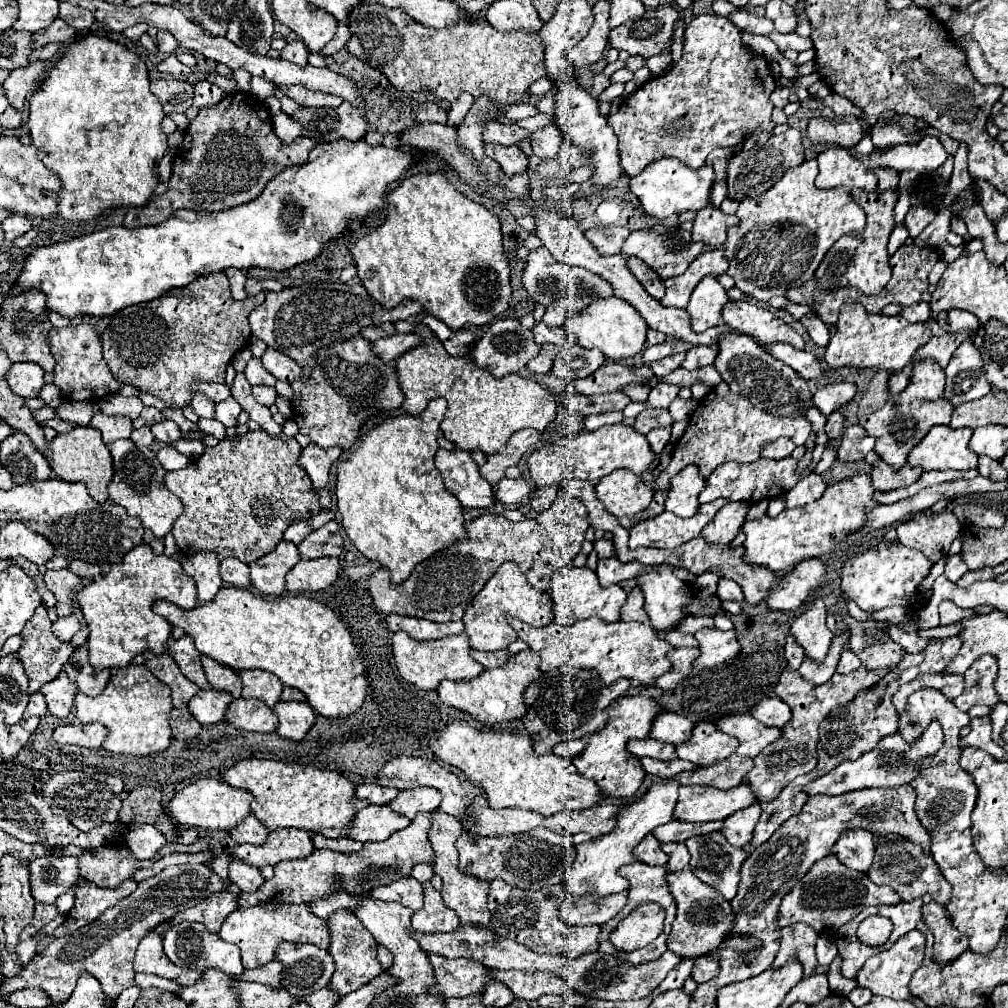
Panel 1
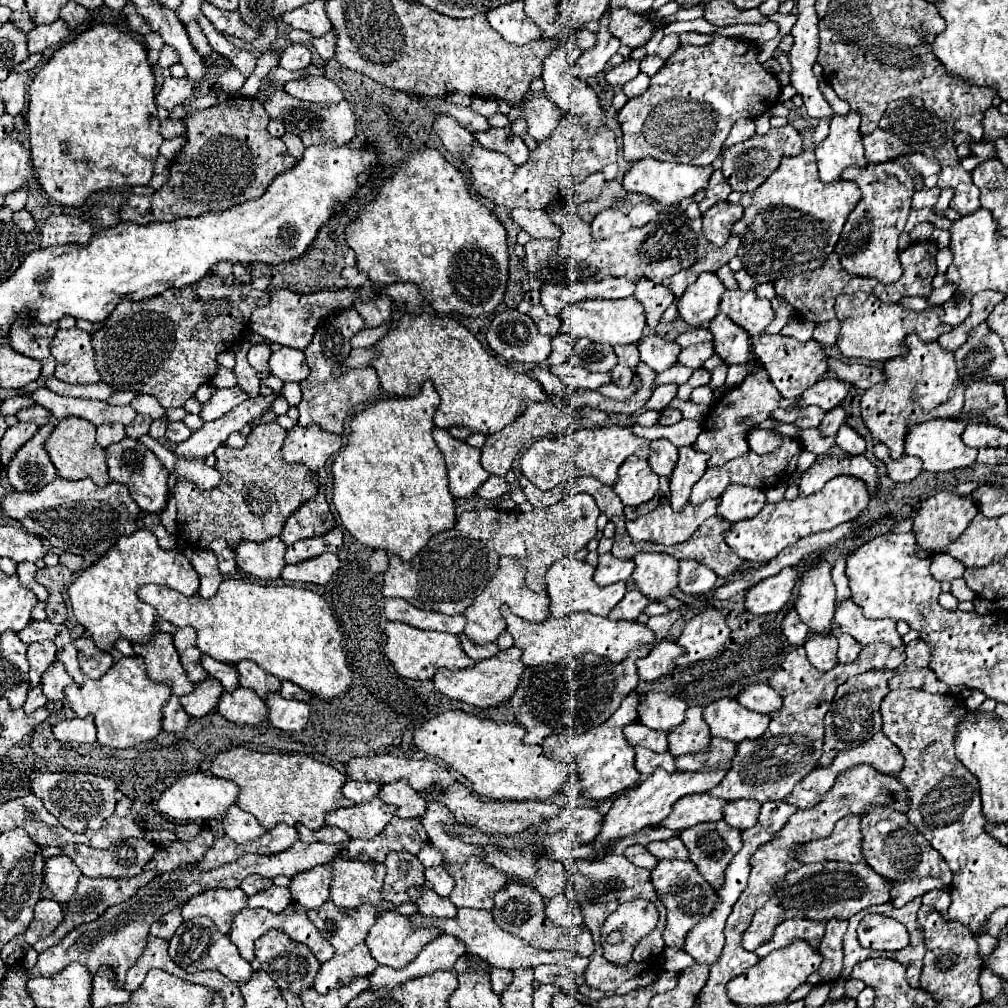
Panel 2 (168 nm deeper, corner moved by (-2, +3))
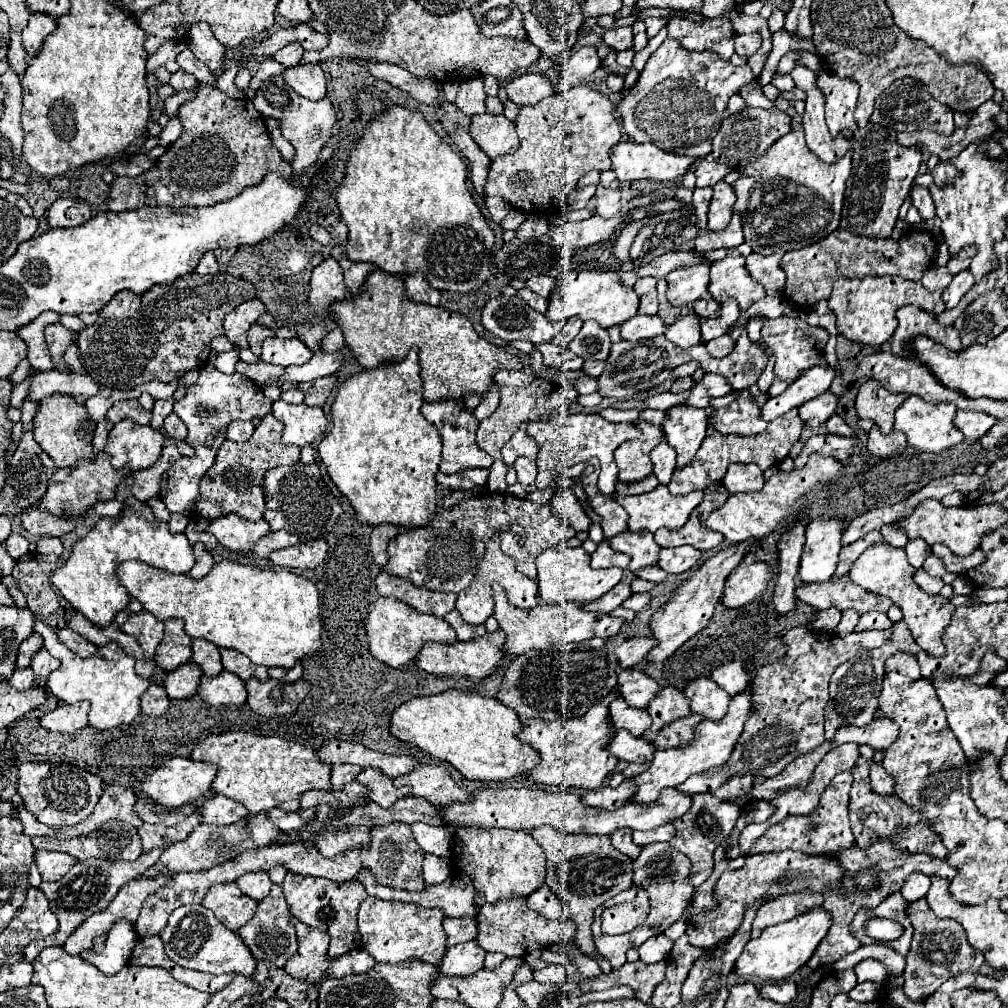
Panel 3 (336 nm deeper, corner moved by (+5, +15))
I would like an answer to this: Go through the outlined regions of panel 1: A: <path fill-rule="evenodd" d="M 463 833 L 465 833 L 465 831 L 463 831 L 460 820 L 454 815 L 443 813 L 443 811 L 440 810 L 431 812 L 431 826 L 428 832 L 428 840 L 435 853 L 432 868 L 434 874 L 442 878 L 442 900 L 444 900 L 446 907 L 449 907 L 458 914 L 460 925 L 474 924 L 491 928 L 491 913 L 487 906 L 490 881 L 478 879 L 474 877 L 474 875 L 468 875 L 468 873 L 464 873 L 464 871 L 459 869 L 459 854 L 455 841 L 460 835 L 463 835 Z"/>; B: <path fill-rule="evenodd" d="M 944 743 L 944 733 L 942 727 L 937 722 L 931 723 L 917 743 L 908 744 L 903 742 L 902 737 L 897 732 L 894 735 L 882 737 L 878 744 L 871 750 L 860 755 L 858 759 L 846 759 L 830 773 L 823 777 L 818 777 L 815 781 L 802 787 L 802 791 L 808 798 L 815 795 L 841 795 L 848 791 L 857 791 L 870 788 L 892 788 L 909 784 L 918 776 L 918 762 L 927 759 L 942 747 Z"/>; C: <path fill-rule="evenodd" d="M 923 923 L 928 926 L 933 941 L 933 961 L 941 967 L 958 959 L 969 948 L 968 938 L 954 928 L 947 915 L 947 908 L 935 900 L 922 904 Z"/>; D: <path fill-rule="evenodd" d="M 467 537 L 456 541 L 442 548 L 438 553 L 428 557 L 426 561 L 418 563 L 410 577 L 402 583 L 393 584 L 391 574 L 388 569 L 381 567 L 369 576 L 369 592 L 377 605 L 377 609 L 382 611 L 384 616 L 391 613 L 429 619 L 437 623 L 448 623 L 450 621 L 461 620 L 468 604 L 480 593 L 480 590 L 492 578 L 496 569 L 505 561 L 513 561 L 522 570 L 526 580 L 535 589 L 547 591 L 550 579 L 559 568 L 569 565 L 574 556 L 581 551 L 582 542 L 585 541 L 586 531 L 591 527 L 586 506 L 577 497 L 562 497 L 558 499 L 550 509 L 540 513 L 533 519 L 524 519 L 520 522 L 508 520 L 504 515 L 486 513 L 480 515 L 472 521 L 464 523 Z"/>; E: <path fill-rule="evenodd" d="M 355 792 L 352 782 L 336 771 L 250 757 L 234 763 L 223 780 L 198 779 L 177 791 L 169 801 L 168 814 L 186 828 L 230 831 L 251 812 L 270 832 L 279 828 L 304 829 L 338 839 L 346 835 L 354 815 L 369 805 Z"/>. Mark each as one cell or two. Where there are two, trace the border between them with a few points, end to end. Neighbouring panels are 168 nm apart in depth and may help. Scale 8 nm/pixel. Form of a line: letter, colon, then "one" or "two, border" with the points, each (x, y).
A: one
B: one
C: one
D: one
E: two, border (223, 779), (230, 785), (245, 789), (251, 794), (253, 797), (249, 805), (251, 811)

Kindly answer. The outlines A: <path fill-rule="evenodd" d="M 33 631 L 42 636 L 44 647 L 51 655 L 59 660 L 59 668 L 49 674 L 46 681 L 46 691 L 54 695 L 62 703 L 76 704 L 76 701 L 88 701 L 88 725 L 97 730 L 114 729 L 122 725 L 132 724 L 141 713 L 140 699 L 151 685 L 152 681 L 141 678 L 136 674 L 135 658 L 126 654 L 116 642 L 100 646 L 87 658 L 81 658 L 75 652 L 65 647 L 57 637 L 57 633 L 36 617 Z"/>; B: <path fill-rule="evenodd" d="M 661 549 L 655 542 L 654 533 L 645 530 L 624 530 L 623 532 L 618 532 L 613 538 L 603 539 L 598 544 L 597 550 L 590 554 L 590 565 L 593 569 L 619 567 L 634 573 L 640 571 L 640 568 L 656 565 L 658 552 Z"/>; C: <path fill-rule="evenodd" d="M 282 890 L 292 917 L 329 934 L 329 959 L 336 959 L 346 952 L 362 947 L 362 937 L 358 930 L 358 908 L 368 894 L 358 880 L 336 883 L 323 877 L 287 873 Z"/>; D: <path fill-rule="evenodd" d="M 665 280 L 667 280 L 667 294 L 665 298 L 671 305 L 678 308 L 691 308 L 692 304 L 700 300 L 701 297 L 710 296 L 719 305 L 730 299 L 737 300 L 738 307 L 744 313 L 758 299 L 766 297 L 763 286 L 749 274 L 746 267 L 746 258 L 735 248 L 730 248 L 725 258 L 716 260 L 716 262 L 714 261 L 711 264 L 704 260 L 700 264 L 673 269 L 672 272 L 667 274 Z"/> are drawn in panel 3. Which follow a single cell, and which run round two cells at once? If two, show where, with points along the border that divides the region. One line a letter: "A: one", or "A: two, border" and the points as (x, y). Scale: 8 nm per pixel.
A: one
B: two, border (606, 539), (606, 542), (615, 550), (625, 553), (629, 557), (628, 568)
C: one
D: two, border (710, 264), (707, 286), (708, 295)

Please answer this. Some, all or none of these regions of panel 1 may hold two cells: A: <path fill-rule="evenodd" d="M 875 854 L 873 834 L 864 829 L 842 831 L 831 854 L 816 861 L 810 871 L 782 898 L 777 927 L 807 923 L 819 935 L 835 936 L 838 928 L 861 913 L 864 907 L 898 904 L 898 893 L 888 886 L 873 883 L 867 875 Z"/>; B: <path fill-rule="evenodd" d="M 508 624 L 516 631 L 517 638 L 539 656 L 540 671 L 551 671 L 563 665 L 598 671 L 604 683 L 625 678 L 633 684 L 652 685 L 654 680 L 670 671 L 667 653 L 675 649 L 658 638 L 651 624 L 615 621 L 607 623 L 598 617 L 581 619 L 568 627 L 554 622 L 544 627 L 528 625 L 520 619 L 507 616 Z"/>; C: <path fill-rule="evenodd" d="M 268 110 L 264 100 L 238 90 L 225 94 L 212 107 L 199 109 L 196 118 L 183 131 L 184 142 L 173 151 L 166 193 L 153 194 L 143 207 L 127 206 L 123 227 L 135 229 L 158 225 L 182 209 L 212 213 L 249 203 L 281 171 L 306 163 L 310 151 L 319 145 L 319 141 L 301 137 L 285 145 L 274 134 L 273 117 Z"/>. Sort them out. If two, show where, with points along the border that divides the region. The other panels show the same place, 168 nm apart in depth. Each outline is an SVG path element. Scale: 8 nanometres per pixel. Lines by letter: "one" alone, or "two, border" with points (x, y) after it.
A: two, border (830, 854), (846, 866), (866, 873)
B: one
C: one

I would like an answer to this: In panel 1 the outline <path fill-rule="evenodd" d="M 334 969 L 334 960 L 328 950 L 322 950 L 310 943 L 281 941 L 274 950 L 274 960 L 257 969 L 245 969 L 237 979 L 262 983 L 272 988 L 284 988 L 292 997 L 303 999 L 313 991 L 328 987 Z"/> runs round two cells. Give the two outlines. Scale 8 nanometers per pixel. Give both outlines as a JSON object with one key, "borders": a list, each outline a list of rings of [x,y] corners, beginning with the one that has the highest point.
{"borders":[[[[281,941],[274,959],[283,965],[281,988],[297,999],[328,987],[335,969],[329,951],[310,943]]],[[[277,959],[269,961],[257,969],[245,969],[238,980],[262,983],[272,988],[281,988],[283,965]]]]}

